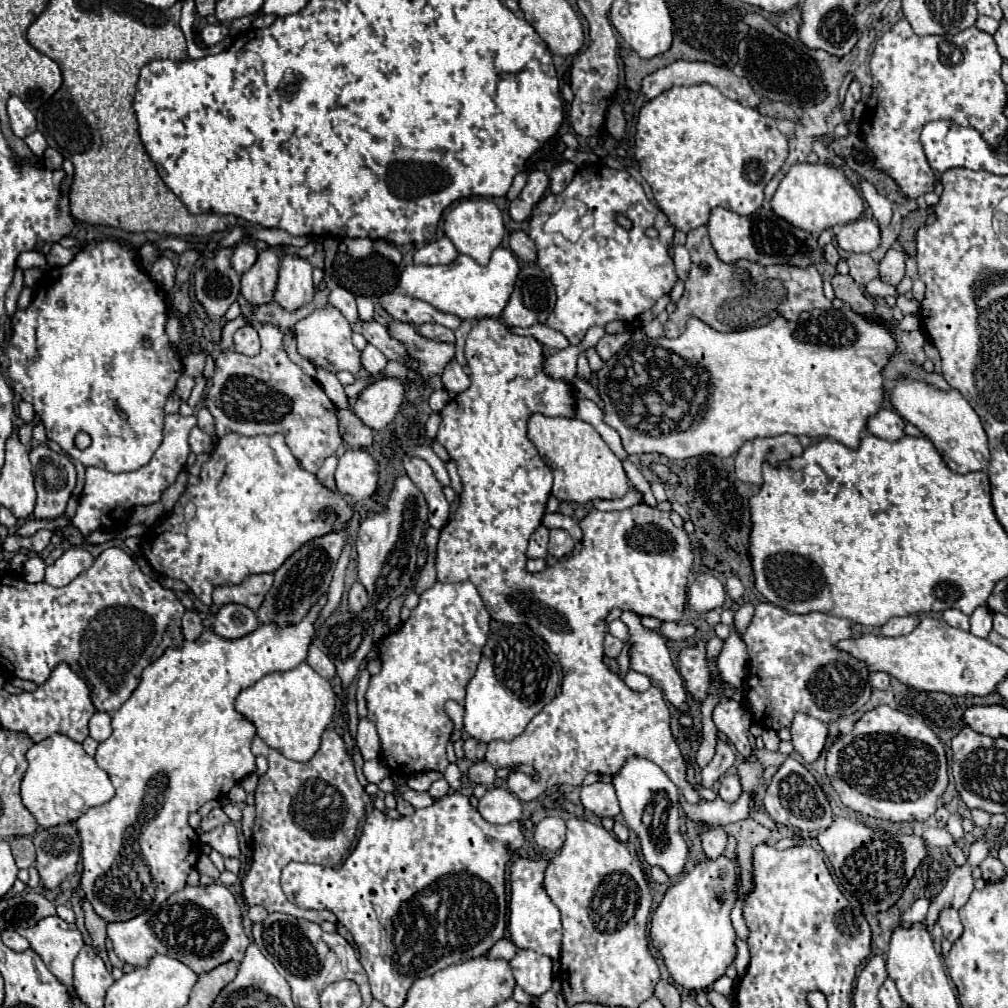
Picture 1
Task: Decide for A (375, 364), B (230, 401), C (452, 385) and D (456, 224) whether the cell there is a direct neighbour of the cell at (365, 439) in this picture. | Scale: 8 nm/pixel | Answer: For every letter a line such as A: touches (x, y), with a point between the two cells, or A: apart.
A: apart
B: touches (338, 427)
C: apart
D: apart

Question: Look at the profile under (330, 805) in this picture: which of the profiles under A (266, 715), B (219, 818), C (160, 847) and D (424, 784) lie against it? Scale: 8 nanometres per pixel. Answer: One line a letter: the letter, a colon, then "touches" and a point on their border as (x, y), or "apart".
A: touches (291, 758)
B: apart
C: touches (251, 745)
D: apart

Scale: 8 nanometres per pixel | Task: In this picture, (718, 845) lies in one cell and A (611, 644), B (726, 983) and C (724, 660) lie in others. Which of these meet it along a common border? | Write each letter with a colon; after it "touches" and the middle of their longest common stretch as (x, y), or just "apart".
A: apart
B: apart
C: apart

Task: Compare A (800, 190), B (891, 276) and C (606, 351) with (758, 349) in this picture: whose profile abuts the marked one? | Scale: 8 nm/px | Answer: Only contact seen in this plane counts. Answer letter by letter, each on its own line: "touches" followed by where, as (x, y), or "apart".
A: apart
B: apart
C: touches (618, 350)

